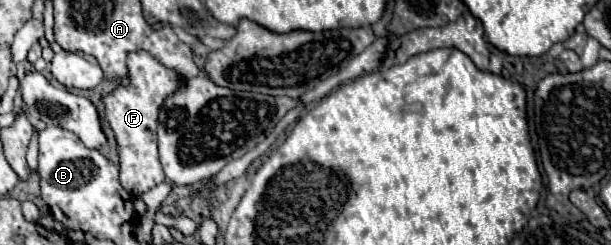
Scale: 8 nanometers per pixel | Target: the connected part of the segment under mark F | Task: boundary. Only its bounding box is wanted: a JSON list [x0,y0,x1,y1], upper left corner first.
[104,51,180,197]

